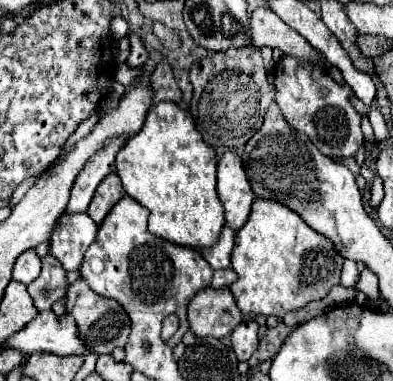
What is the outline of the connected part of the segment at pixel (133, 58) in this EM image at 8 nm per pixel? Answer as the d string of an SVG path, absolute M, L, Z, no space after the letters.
M130 33L128 39L130 39L130 55L128 55L126 63L130 67L142 67L146 63L146 59L148 59L148 51L146 51L142 39L136 33Z

